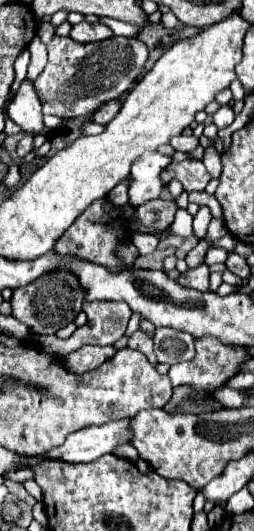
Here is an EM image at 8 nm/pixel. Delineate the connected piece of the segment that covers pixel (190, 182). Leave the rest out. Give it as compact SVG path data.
M191 159L171 163L161 177L163 177L163 183L169 183L173 177L177 177L183 183L185 191L203 191L205 185L212 179L200 160Z

